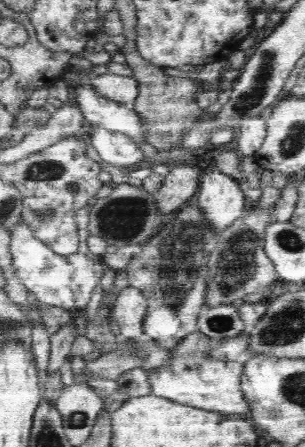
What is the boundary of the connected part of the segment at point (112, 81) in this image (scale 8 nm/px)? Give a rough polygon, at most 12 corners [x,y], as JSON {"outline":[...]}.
{"outline":[[107,72],[90,78],[96,93],[131,105],[138,81]]}

